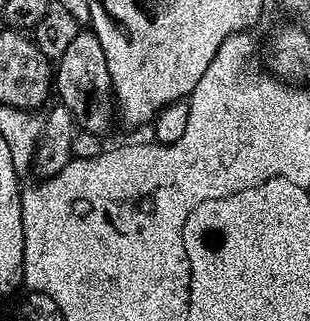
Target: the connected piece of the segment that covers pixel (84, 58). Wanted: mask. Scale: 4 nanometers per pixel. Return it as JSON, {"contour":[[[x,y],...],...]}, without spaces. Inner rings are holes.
{"contour":[[[81,29],[72,40],[71,45],[56,62],[54,70],[54,92],[67,110],[76,118],[79,129],[103,137],[116,118],[116,108],[112,103],[113,88],[108,60],[104,48],[91,29]]]}

